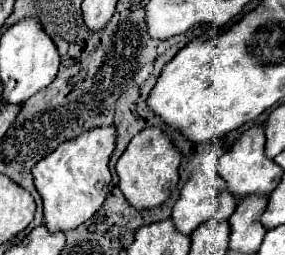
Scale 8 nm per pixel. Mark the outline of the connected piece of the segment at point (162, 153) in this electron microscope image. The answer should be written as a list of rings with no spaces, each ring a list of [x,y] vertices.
[[[145,128],[129,142],[127,150],[117,160],[115,168],[119,176],[119,190],[135,210],[157,208],[169,198],[171,190],[179,182],[179,162],[181,154],[171,140],[159,128]]]

